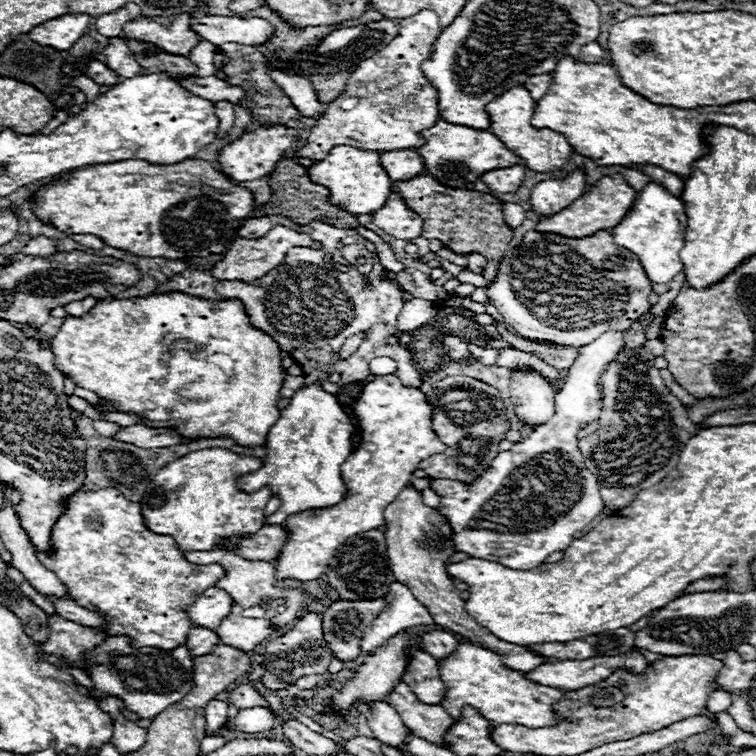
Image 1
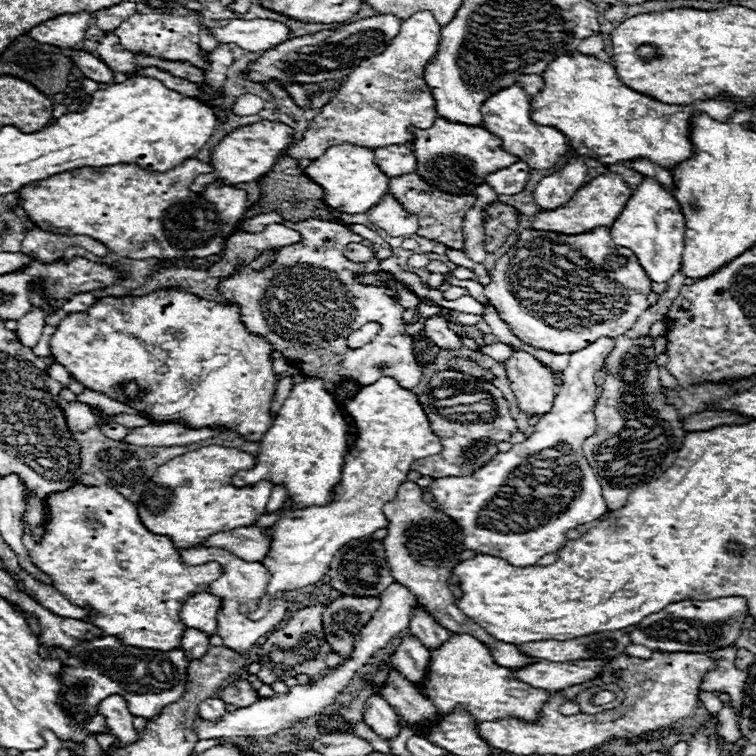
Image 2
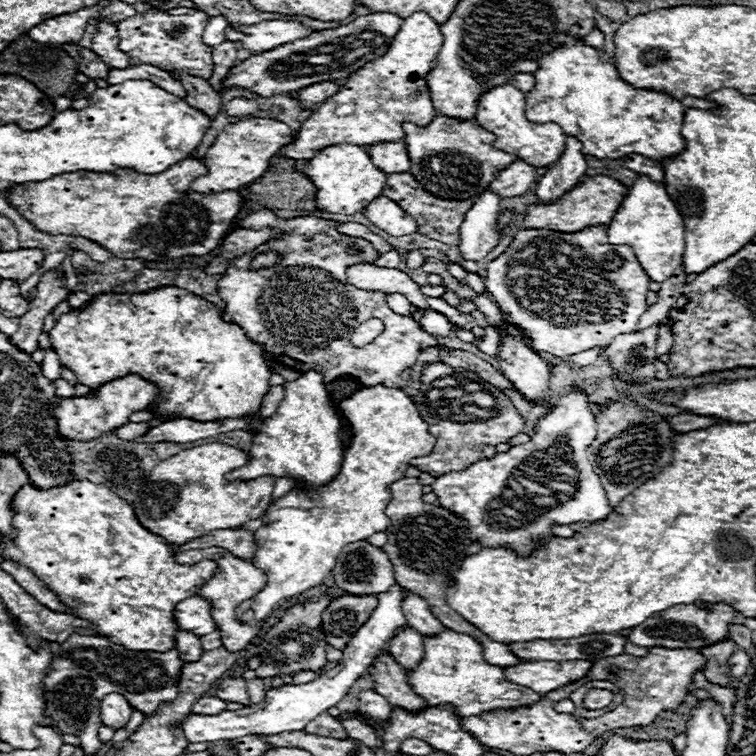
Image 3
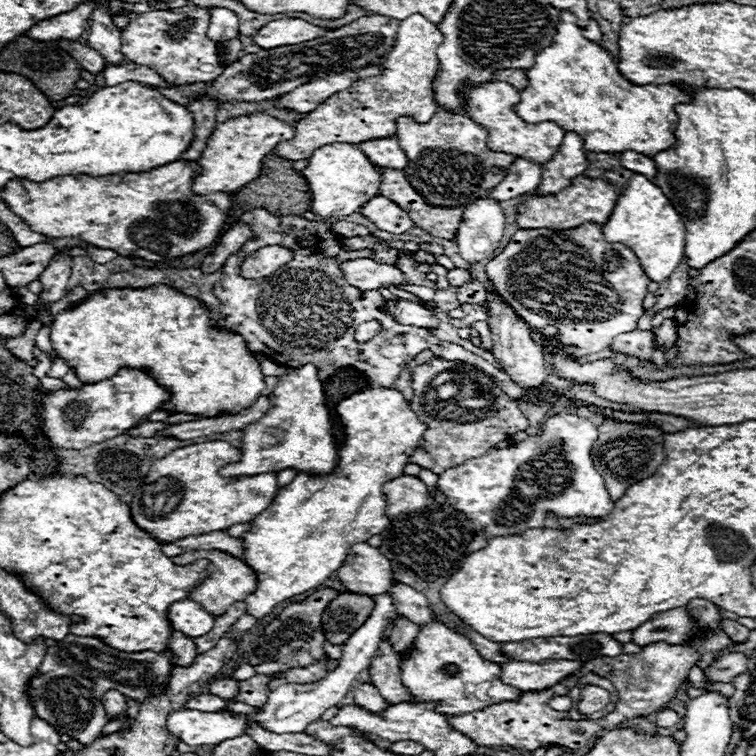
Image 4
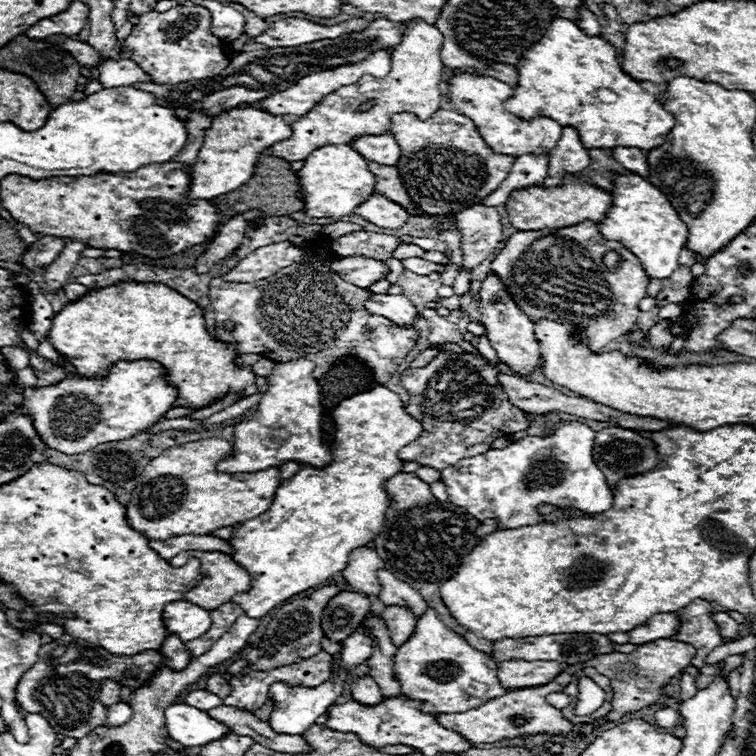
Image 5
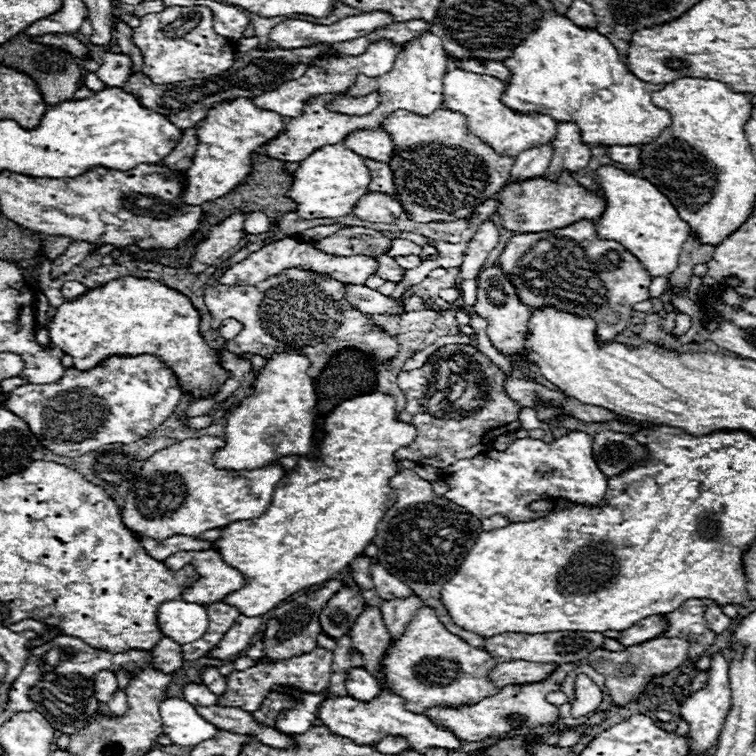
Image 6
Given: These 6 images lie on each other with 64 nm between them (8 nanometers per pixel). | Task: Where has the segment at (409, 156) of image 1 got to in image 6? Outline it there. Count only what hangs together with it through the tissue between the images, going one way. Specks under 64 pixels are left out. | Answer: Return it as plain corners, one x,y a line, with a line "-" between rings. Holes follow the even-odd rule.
358,130
350,132
344,146
362,158
388,162
392,156
392,140
382,130

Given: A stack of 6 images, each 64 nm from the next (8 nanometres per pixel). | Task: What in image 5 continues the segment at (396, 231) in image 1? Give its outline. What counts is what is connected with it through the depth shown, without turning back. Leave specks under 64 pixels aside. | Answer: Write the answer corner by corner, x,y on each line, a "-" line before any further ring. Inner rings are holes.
374,192
374,196
370,196
370,200
362,202
354,210
354,214
358,214
364,220
368,220
376,226
382,226
382,228
400,228
408,220
408,212
400,204
388,200
382,194
376,194
376,192

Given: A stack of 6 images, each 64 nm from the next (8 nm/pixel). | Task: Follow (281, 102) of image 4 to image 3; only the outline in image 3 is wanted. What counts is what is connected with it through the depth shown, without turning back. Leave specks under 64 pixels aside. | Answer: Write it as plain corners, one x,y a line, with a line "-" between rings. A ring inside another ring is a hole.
328,80
328,82
320,82
320,84
310,84
306,88
300,88
294,98
300,102
302,108
316,108
318,104
322,104
324,100
328,100
330,96
334,96
340,90
336,80

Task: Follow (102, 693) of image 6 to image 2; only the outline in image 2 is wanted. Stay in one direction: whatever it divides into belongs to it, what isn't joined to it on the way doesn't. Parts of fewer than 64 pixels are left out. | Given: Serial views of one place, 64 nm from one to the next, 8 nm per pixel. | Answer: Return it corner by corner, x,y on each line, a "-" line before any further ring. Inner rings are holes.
120,694
104,698
98,706
98,712
102,712
106,728
120,740
120,744
130,744
134,742
134,738
138,738
138,730
132,726
132,714
128,710
128,704

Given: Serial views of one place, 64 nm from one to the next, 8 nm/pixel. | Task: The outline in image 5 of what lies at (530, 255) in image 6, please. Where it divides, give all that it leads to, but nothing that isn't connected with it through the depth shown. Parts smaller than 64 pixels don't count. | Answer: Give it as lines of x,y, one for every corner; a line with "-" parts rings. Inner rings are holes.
590,220
558,230
532,230
532,232
518,230
516,234
510,236
504,250
494,258
494,262
490,264
490,272
502,276
516,304
532,320
550,318
550,320
570,320
574,324
582,324
580,334
586,340
586,344
590,344
590,350
594,352
602,352
608,342
630,332
640,312
638,302
648,296
646,286
650,282
650,276
642,270
638,258
620,242
604,240
596,224

